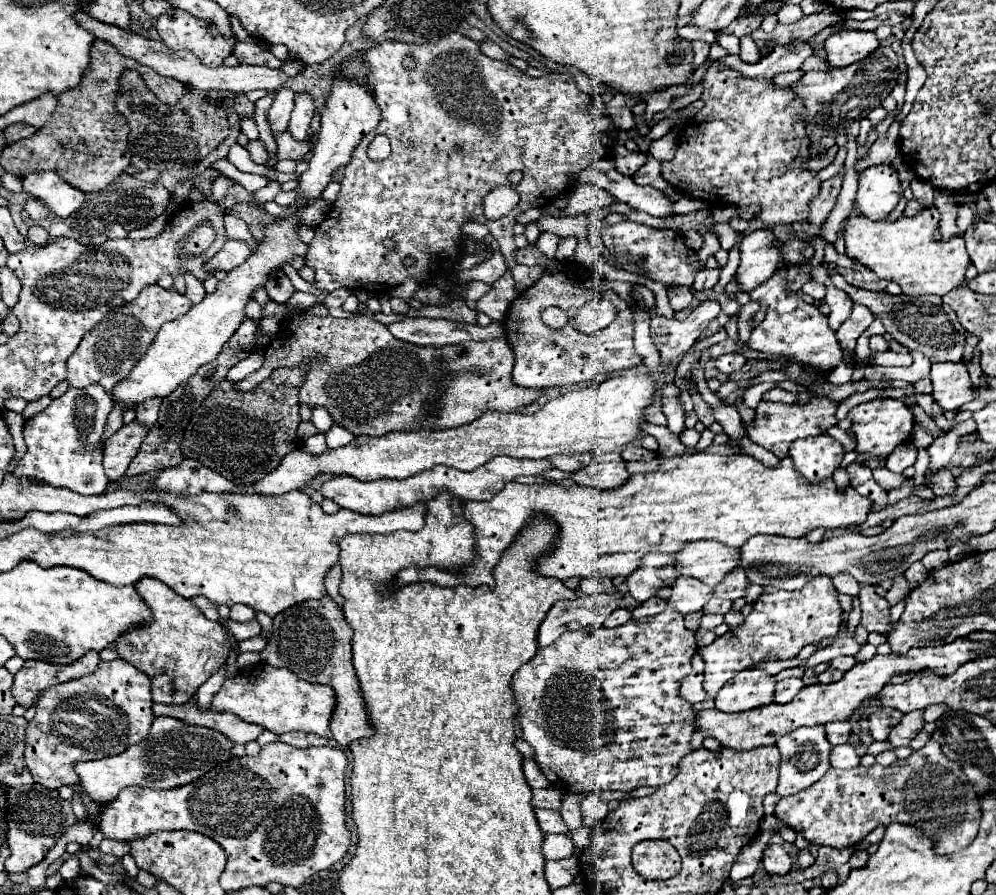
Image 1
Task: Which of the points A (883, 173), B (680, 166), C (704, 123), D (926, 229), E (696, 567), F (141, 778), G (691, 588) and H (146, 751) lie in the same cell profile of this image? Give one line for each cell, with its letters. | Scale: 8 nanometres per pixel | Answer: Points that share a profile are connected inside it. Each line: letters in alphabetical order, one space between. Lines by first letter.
A
B C
D
E
F H
G

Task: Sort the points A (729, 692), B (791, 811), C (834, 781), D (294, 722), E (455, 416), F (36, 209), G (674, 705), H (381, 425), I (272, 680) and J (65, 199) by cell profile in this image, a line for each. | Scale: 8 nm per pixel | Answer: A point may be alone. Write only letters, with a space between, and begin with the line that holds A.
A
B C
D I
E H
F
G
J

